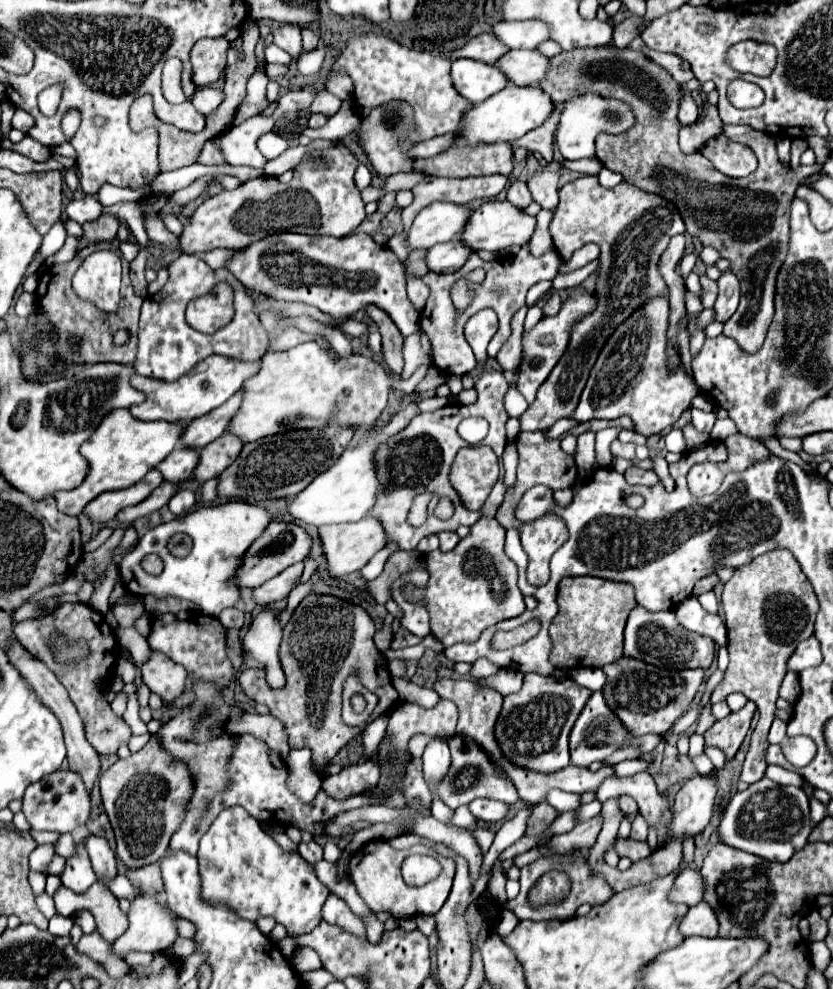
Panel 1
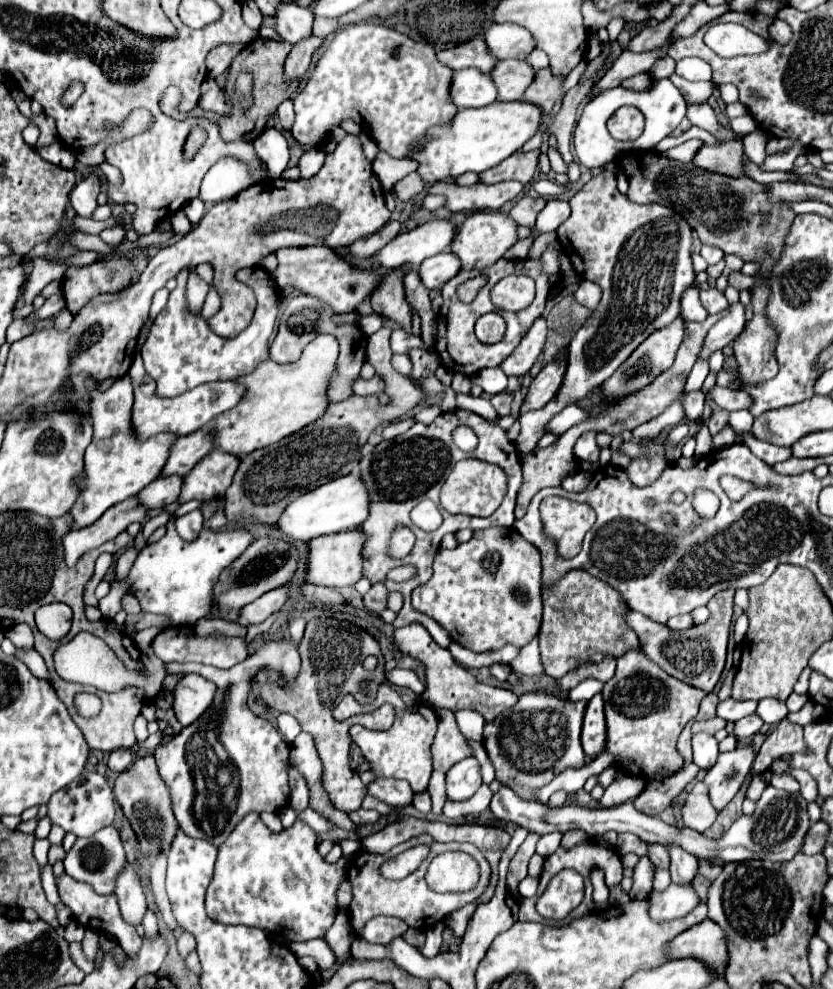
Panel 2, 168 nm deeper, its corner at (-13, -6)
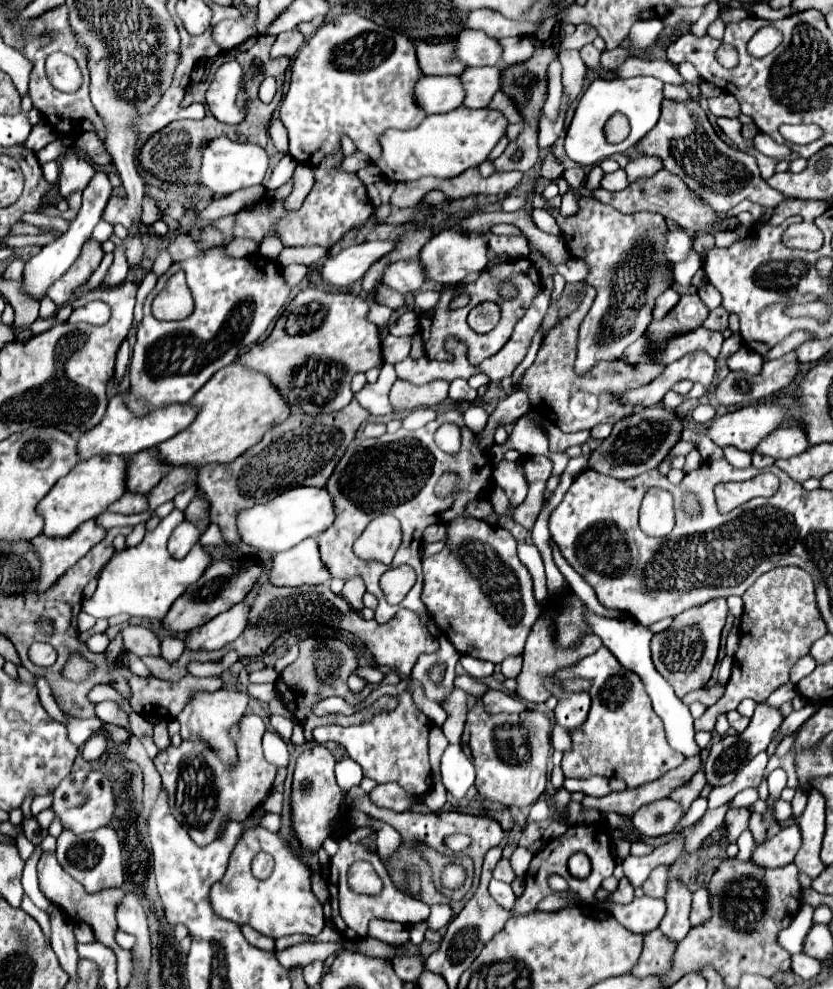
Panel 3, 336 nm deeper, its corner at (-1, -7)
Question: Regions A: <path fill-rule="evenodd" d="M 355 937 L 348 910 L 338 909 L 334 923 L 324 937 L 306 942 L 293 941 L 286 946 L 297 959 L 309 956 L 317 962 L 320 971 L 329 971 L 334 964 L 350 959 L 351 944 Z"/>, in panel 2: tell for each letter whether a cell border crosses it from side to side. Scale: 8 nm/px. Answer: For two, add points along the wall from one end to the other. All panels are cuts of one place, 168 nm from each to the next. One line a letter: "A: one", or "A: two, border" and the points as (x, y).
A: two, border (324, 936), (332, 947), (338, 961)

